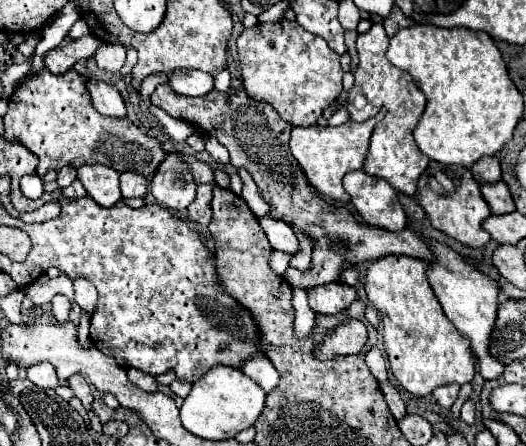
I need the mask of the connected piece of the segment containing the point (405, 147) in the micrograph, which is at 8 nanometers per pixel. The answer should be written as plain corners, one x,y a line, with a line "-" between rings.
373,24
369,32
357,36
357,52
361,62
355,70
355,86
349,90
347,96
347,110
353,122
365,122
381,108
387,110
385,118
375,126
363,170
369,176
387,180
397,192
413,196
417,192
417,180
429,164
429,158
417,148
413,140
413,130
425,110
425,96
415,86
411,76
403,74
403,70
399,70
385,58
387,46
389,38
383,30
383,24

